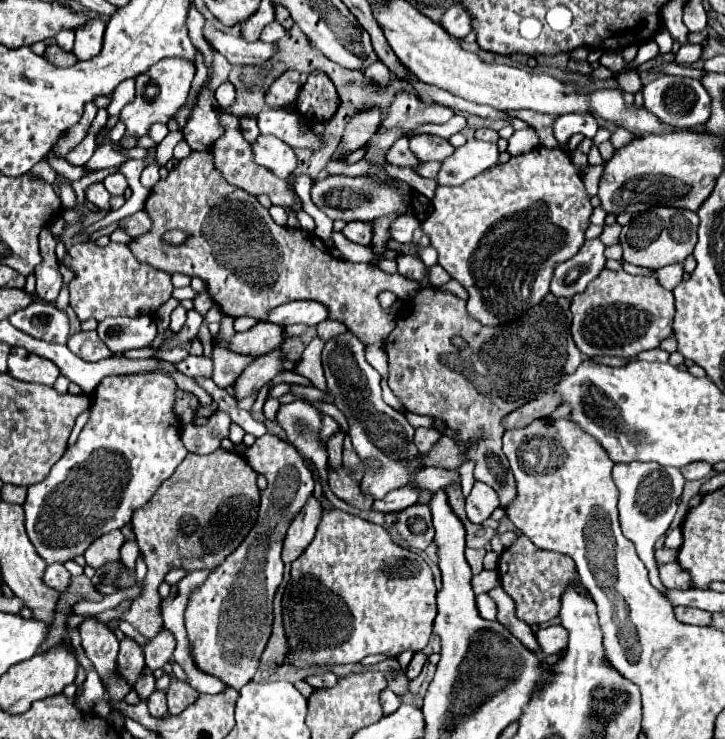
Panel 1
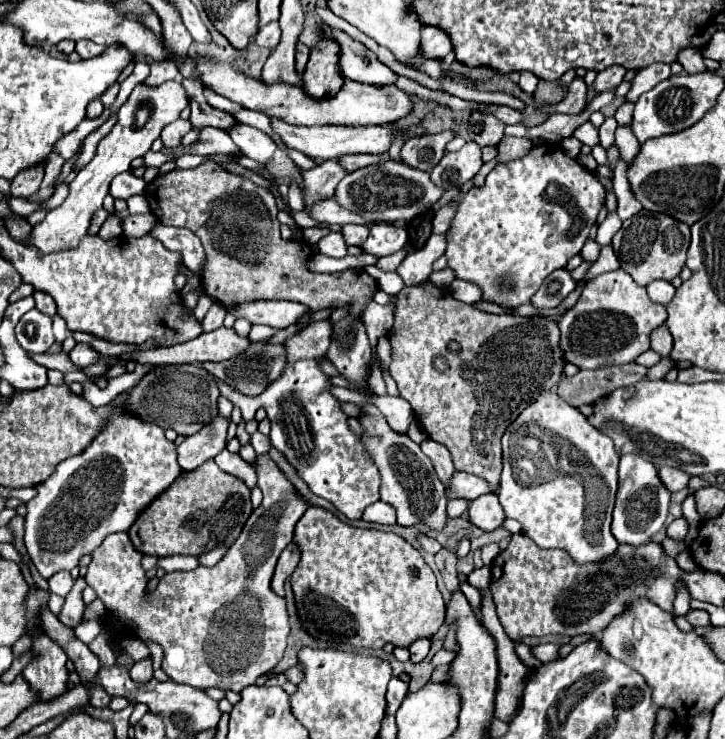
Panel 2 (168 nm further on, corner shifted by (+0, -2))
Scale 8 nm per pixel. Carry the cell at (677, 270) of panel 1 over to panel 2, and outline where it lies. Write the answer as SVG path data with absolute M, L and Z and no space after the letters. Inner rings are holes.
M657 279L657 281L651 281L651 283L647 285L647 293L649 293L651 301L665 305L667 301L673 299L675 287L673 287L671 281L661 281L661 279Z

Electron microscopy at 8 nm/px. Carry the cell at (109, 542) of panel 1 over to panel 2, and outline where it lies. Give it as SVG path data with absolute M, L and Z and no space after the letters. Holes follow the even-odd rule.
M269 453L257 455L253 469L257 473L257 485L263 491L263 503L251 513L239 539L229 547L225 557L215 567L199 565L197 569L187 573L167 573L159 581L155 593L147 595L147 579L145 571L141 569L141 553L133 549L133 543L127 533L113 533L113 537L105 537L105 541L91 553L91 563L85 581L105 603L107 611L111 613L109 619L119 629L133 623L137 627L137 637L145 643L157 641L165 651L161 669L177 683L187 683L197 689L219 687L223 691L231 689L235 693L241 693L243 687L255 683L261 675L269 673L283 659L289 635L287 609L285 599L273 593L271 579L277 559L287 547L287 543L293 539L295 525L309 507L309 501L295 489L295 485L285 477L285 473L277 467Z

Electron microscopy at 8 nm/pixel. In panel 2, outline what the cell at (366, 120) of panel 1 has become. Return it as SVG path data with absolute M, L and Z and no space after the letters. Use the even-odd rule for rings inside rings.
M337 159L323 161L321 165L305 171L303 173L305 207L319 199L333 197L333 191L339 185L339 181L343 179L343 175L347 175L347 169L341 169L341 165L337 165Z

